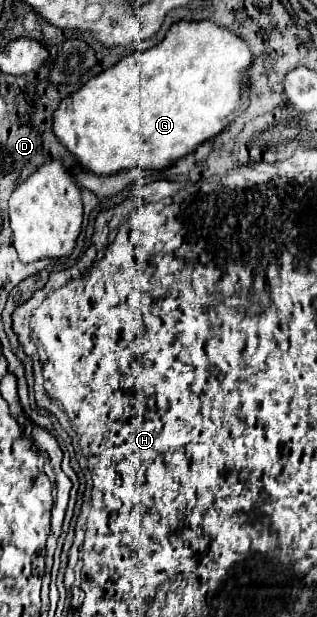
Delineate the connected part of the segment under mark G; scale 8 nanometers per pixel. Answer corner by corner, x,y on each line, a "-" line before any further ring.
178,21
160,45
122,57
116,65
94,75
74,91
70,105
60,105
54,111
54,133
80,165
96,175
112,175
130,167
166,169
196,151
198,145
222,133
244,111
250,65
252,55
248,45
232,31
208,21

